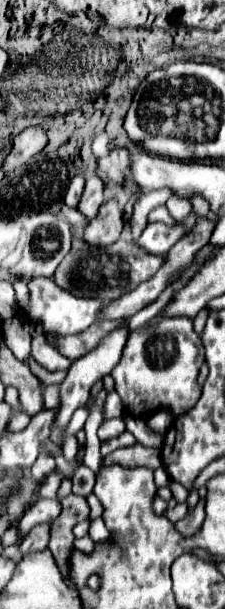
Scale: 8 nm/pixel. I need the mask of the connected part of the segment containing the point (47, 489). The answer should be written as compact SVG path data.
M56 472L50 473L41 487L40 497L47 499L56 499L57 490L60 486L61 480L62 480L61 474Z

